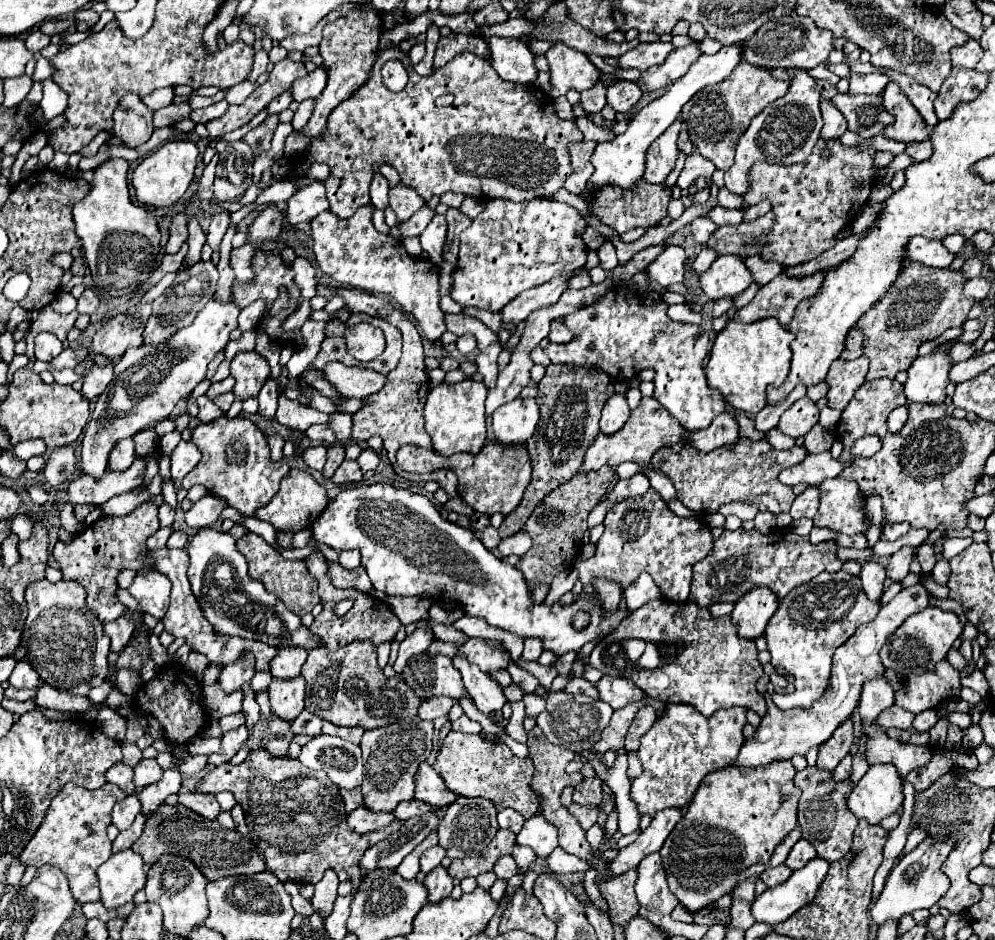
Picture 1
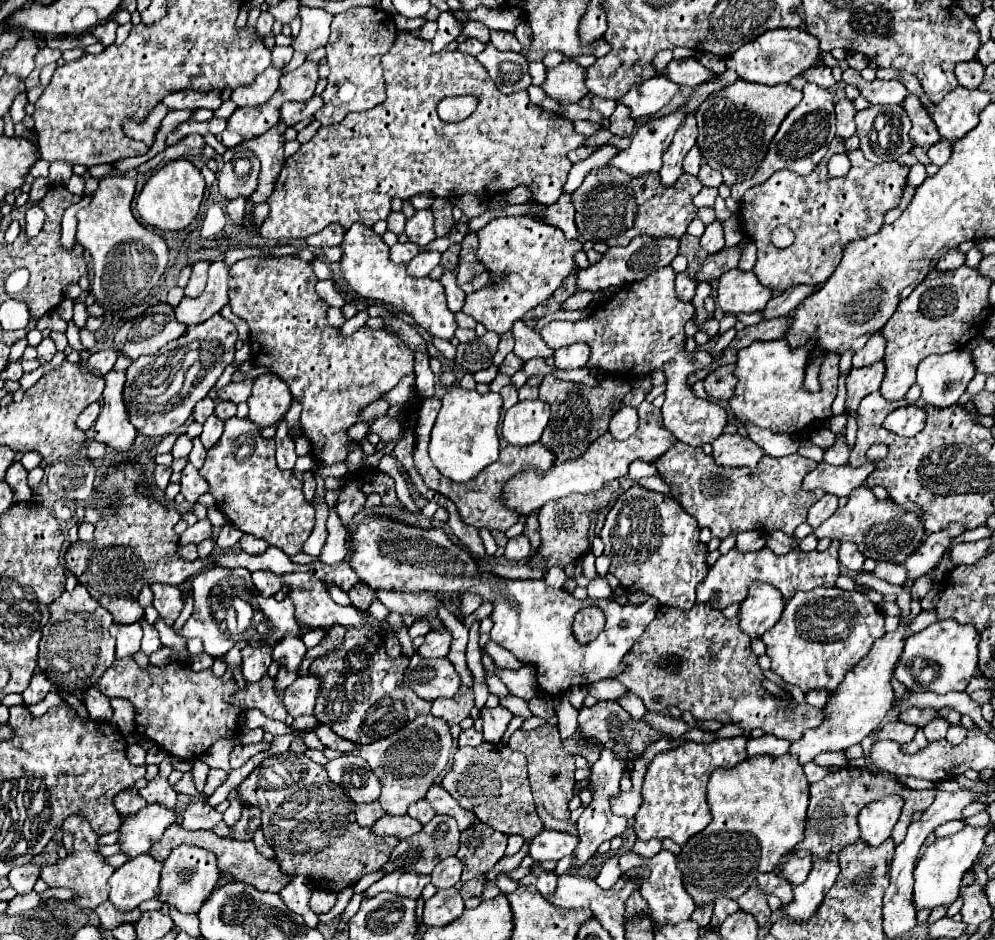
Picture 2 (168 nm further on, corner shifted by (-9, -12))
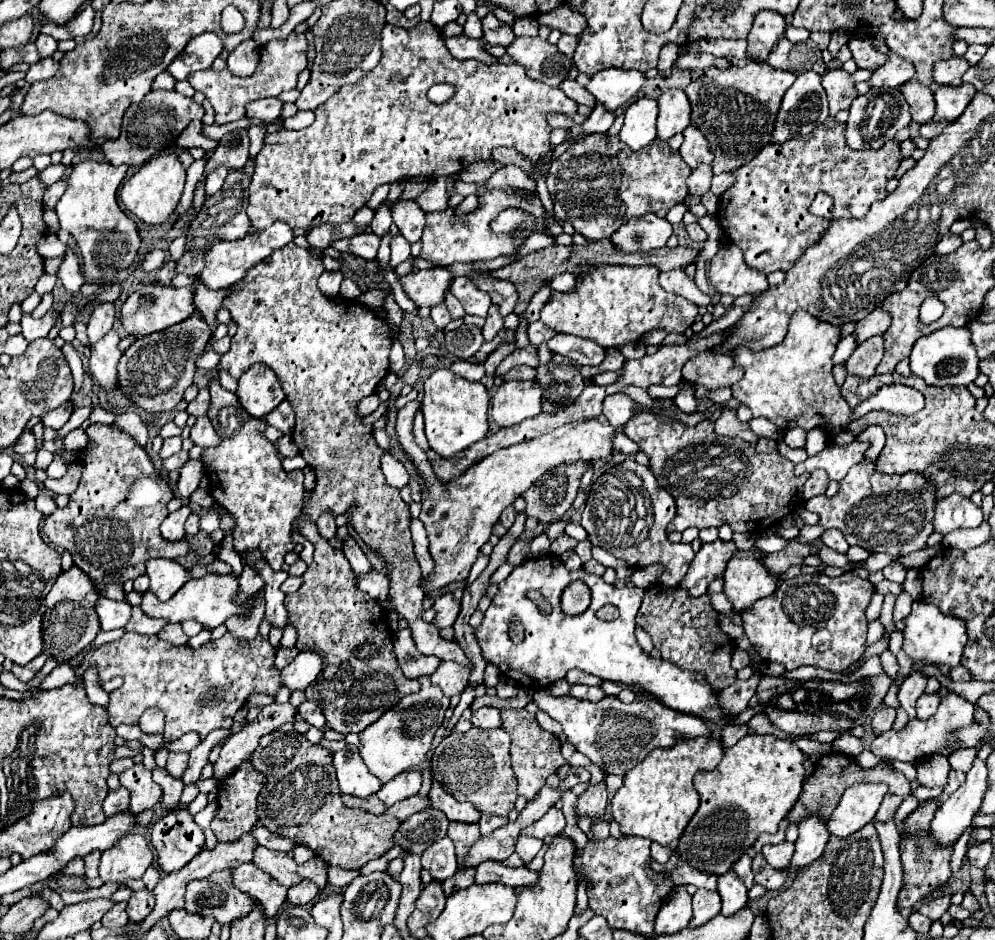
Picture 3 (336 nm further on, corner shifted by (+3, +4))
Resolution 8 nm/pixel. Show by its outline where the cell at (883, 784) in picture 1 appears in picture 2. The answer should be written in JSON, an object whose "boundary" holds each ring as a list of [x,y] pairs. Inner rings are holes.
{"boundary":[[[890,794],[866,804],[866,808],[862,808],[862,812],[858,814],[860,838],[870,846],[878,846],[886,838],[890,838],[890,832],[900,818],[902,806],[904,800],[898,794]]]}

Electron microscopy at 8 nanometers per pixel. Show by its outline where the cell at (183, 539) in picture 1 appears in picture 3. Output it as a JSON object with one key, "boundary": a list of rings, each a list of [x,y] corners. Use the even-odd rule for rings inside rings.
{"boundary":[[[216,504],[216,508],[210,508],[210,510],[202,516],[202,520],[200,520],[200,530],[202,530],[202,532],[214,532],[214,530],[218,528],[218,524],[220,524],[218,510],[220,510],[220,506]]]}

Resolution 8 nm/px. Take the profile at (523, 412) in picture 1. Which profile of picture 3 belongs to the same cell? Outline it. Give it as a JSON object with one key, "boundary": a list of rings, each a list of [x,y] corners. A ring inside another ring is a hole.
{"boundary":[[[534,380],[502,382],[492,394],[492,420],[498,426],[516,426],[542,412],[542,388]]]}

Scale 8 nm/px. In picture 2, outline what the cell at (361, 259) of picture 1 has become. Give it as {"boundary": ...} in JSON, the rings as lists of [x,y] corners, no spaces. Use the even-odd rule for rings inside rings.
{"boundary":[[[352,224],[350,230],[346,230],[340,248],[344,252],[340,260],[340,276],[356,294],[366,300],[394,306],[396,310],[408,314],[418,326],[428,330],[430,336],[452,340],[458,326],[454,322],[454,314],[446,306],[446,294],[440,280],[432,280],[430,276],[410,276],[408,266],[394,264],[390,260],[390,248],[384,240],[364,224]]]}

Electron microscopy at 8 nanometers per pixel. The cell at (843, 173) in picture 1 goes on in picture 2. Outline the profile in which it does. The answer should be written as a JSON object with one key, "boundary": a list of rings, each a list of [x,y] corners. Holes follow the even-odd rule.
{"boundary":[[[836,136],[826,158],[810,176],[778,170],[766,182],[744,194],[740,202],[740,224],[758,246],[758,260],[752,272],[758,276],[760,284],[782,292],[794,284],[826,282],[840,264],[846,244],[876,234],[882,228],[884,214],[900,204],[908,168],[902,168],[898,162],[874,164],[868,162],[860,150],[854,150],[848,152],[852,162],[850,172],[842,178],[832,178],[826,170],[828,158],[844,150],[844,140]],[[776,226],[788,226],[796,234],[792,246],[776,248],[772,244],[770,236]]]}

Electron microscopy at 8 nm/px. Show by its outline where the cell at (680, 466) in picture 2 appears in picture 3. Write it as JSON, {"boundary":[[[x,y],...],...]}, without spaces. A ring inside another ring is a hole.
{"boundary":[[[642,410],[632,420],[628,420],[622,432],[630,440],[634,440],[644,454],[648,454],[650,470],[654,472],[658,484],[668,490],[676,500],[678,512],[676,518],[668,524],[668,534],[674,530],[684,532],[690,526],[702,530],[710,526],[720,528],[722,524],[728,524],[734,532],[762,532],[780,524],[782,518],[804,506],[802,488],[808,480],[808,474],[796,476],[794,464],[776,450],[776,442],[770,438],[760,438],[756,446],[750,446],[740,438],[718,436],[710,420],[704,420],[694,428],[688,428],[684,424],[672,426],[648,410]]]}

